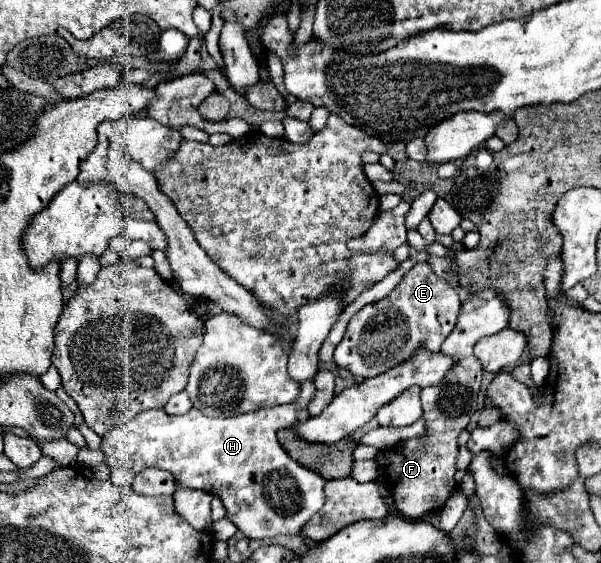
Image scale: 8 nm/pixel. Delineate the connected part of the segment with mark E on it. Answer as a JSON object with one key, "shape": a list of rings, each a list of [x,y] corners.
{"shape":[[[419,261],[385,299],[365,305],[351,317],[333,361],[355,377],[375,377],[405,363],[419,349],[437,353],[457,323],[459,307],[457,291],[443,277],[435,275],[427,261]]]}

